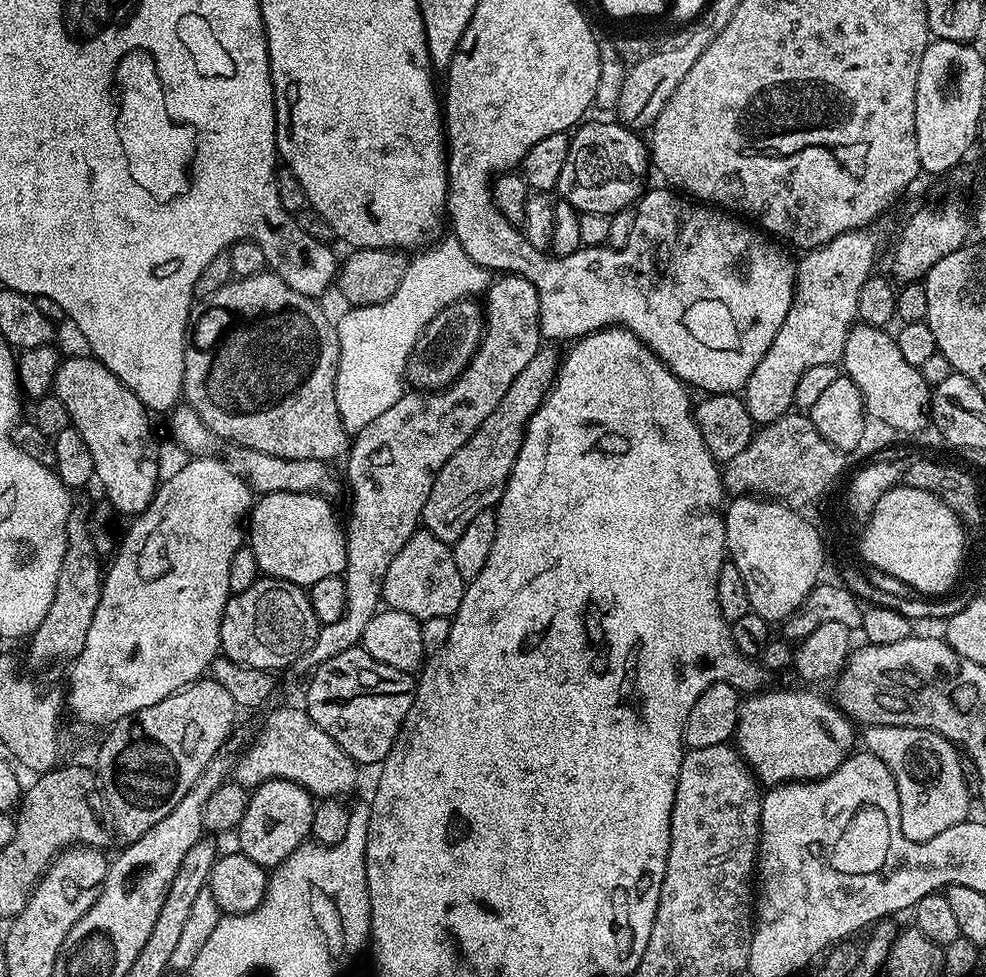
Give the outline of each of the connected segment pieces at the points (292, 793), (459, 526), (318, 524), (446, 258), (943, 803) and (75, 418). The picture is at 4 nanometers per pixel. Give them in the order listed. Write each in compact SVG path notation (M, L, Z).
M267 780L251 789L246 814L238 829L239 851L266 870L281 864L309 839L316 804L311 794L293 780Z
M541 346L534 358L530 358L526 370L522 370L522 374L510 382L510 390L506 390L502 402L494 406L494 414L490 414L490 418L486 418L486 422L474 430L472 437L452 455L450 462L446 462L446 466L442 466L434 478L434 486L430 486L430 498L426 498L426 506L420 511L423 527L434 534L434 538L450 546L455 544L458 538L462 538L462 530L470 526L473 518L495 509L500 503L518 458L518 450L524 441L524 431L552 388L552 381L560 366L561 353L548 347L552 346Z
M265 492L253 503L246 536L263 575L310 586L322 578L340 576L348 567L345 529L324 500L314 492Z
M449 242L431 248L424 250L429 252L416 254L421 256L411 257L408 273L402 278L402 286L398 286L398 290L394 290L386 302L361 308L349 307L349 312L341 320L335 321L340 339L336 401L344 429L350 434L370 426L374 418L390 410L390 406L394 406L394 402L405 395L408 359L412 357L424 327L455 300L476 294L472 292L485 291L485 268L461 252L459 244Z
M868 726L863 729L862 740L866 743L867 751L873 752L894 774L894 782L898 786L898 802L900 803L900 817L902 818L902 834L914 842L921 844L934 834L942 834L955 824L969 819L968 812L968 784L964 781L964 768L960 765L961 753L957 745L949 740L942 740L938 733L925 728L899 728L898 726Z
M91 354L84 356L72 356L61 359L56 371L56 382L54 385L54 395L66 406L66 410L72 419L71 427L82 434L86 446L90 446L90 454L94 458L95 479L100 480L104 487L103 499L111 502L115 506L117 513L121 517L135 518L150 506L157 488L162 483L160 476L160 456L156 453L156 440L152 437L152 424L150 413L145 408L143 402L124 385L116 375L101 360L97 360Z

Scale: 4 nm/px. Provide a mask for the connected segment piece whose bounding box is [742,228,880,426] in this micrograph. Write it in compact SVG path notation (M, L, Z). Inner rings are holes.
M858 228L847 232L821 248L813 248L796 270L796 293L782 330L774 334L770 350L754 366L754 374L743 386L742 399L752 420L760 426L773 424L794 408L794 390L798 378L810 366L836 364L843 361L846 338L852 325L857 323L858 294L874 275L876 255L880 252L880 236L876 230Z

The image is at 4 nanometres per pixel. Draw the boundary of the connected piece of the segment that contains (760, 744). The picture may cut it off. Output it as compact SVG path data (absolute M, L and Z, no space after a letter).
M776 688L773 692L765 690L749 695L741 703L734 747L761 785L775 786L802 780L821 780L823 776L829 776L831 772L838 770L844 759L852 755L858 744L858 732L855 730L857 731L853 721L829 697L827 700L808 688Z

